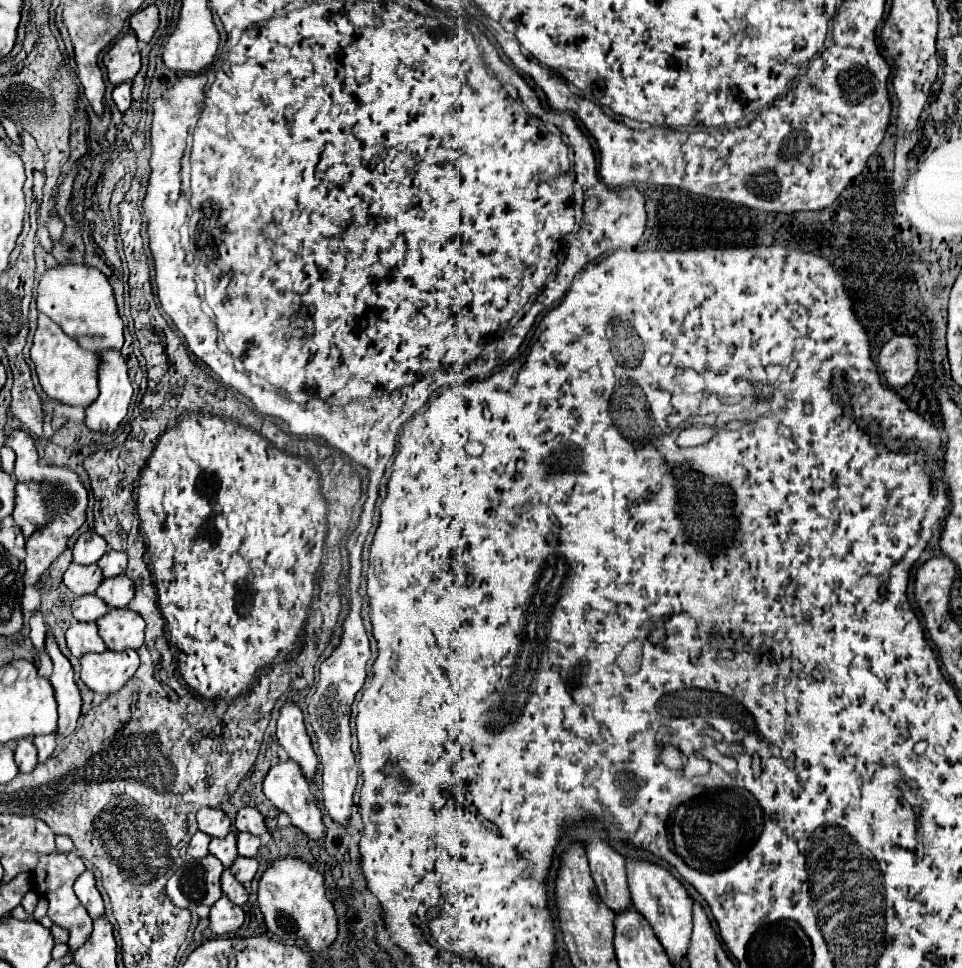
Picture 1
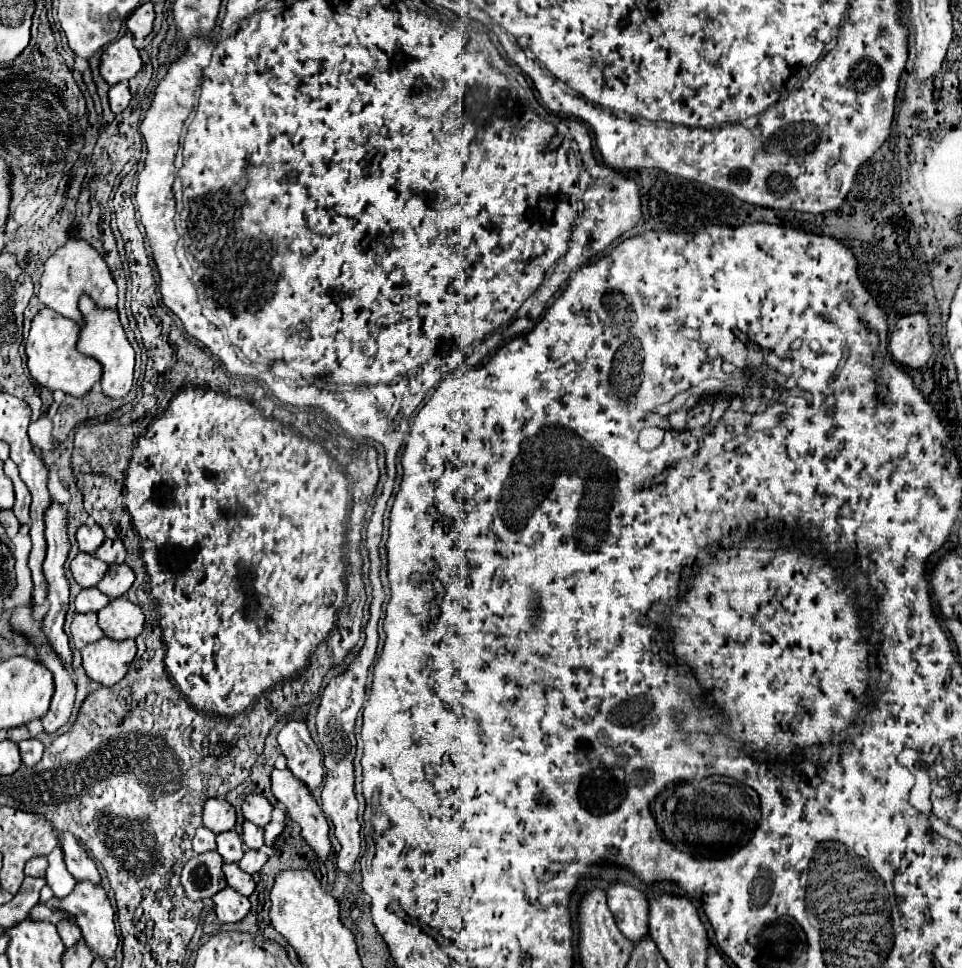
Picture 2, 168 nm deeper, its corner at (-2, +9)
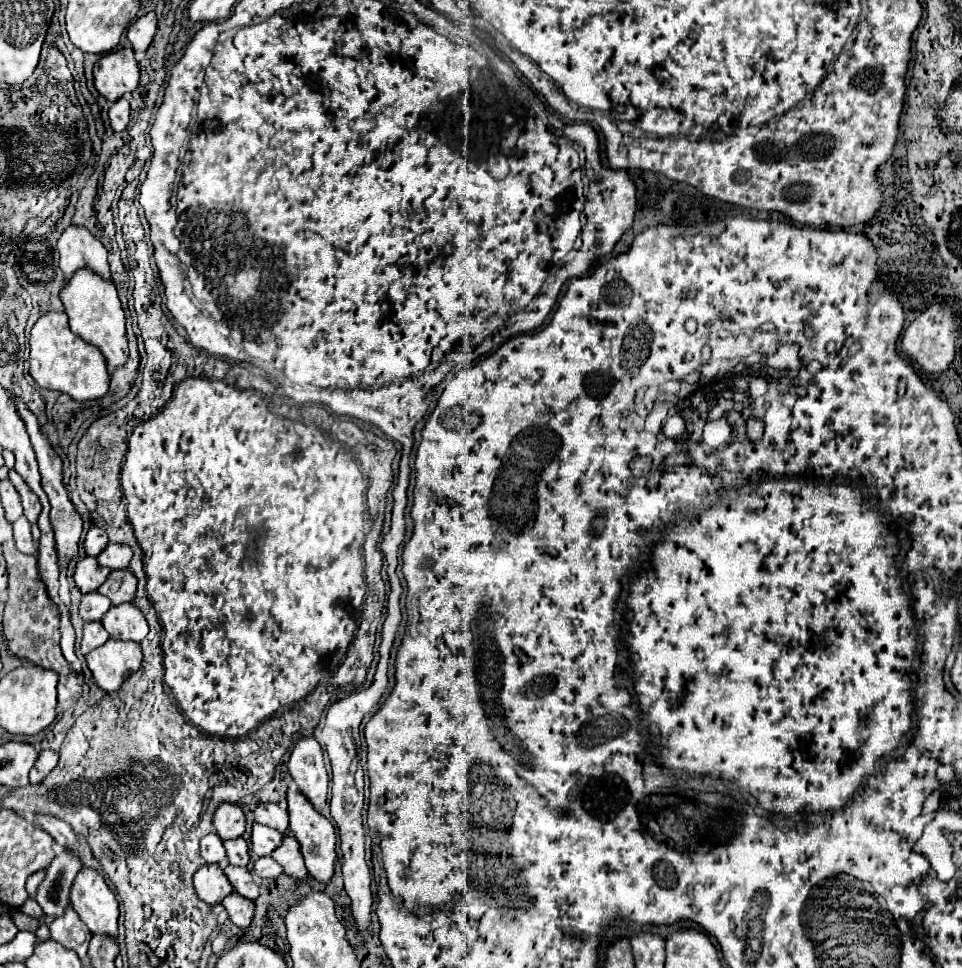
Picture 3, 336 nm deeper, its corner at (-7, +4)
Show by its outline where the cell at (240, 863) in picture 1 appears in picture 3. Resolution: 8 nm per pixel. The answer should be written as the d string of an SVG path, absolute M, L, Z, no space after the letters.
M264 856L264 858L256 858L254 860L254 876L264 880L264 878L276 878L278 874L282 874L282 866L278 862L274 862L272 858Z

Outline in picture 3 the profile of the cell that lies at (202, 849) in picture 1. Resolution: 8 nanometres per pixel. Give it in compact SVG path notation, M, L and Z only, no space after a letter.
M210 832L200 840L200 852L202 852L202 858L210 864L226 864L226 852L224 852L222 840L214 832Z

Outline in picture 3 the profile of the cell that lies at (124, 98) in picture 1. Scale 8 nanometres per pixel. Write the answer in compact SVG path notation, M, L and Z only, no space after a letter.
M120 98L116 100L110 110L108 110L108 116L110 116L110 124L114 128L114 132L120 132L126 128L128 120L130 120L130 104L126 98Z

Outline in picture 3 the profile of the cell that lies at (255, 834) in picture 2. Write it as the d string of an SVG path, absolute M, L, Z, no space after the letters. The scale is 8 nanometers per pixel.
M254 824L250 840L252 840L252 852L256 856L270 856L272 850L282 842L282 834L262 824Z

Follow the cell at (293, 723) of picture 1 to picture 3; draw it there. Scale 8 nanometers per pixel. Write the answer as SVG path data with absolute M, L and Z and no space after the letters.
M312 736L298 738L292 748L288 770L298 784L298 790L320 810L328 796L328 774L324 768L322 748Z

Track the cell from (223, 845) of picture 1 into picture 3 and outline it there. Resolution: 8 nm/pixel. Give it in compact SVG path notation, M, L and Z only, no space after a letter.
M234 838L224 842L226 848L226 858L232 866L246 866L250 856L248 856L248 844L244 838Z

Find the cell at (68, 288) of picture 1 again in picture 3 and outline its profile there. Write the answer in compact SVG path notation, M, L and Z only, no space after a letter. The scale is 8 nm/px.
M78 226L66 228L58 240L58 252L60 252L60 270L64 272L62 288L68 286L70 276L74 276L74 272L80 268L88 268L100 274L100 278L110 280L108 252L86 228Z

